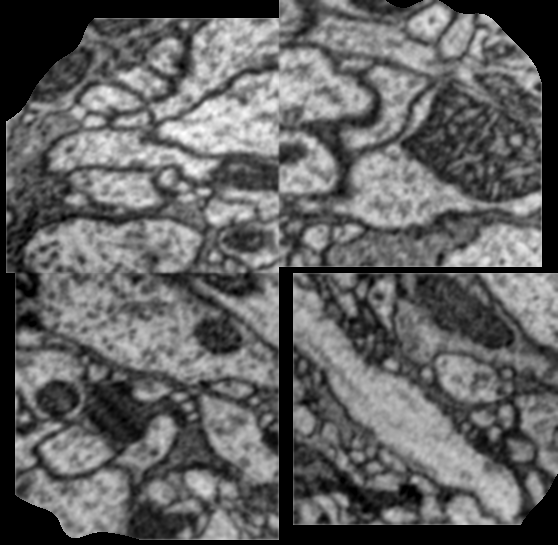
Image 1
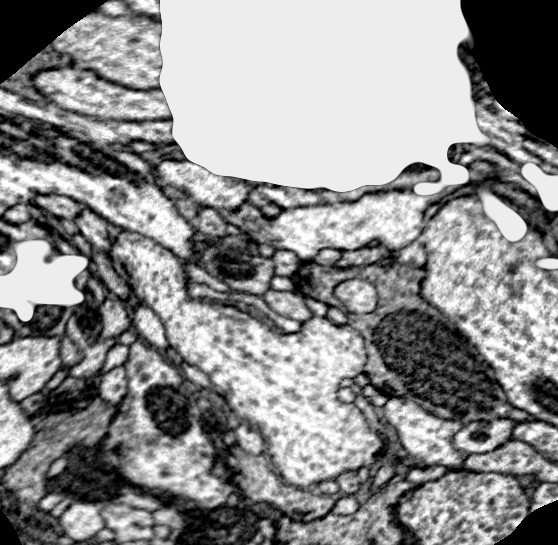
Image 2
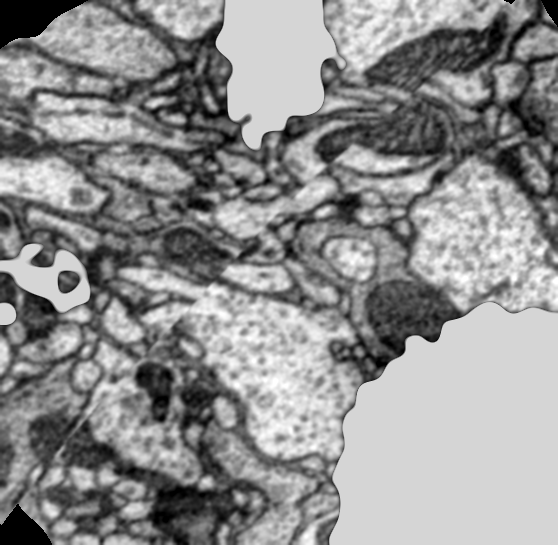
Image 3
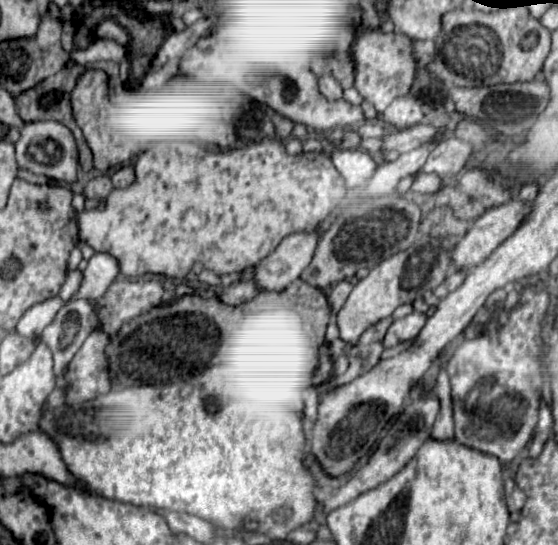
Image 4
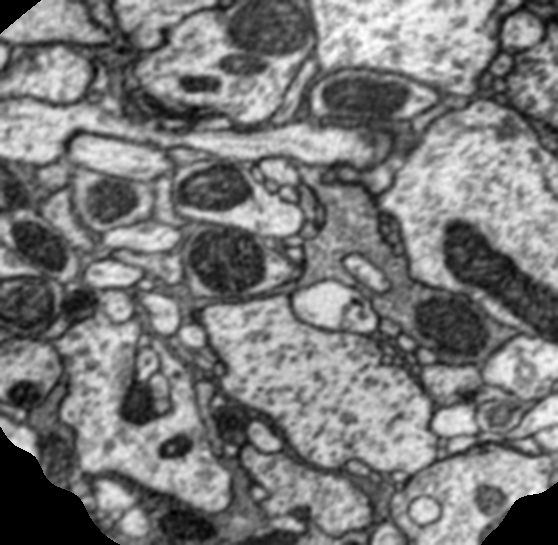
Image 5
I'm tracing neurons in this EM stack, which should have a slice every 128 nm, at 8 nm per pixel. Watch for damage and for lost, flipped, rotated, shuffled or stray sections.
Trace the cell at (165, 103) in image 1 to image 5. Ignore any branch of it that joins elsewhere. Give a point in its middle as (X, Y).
(145, 0)

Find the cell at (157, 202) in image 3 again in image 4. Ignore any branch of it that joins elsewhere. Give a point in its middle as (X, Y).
(440, 222)

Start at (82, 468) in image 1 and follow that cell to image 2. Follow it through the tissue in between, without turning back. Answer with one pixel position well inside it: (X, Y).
(31, 364)

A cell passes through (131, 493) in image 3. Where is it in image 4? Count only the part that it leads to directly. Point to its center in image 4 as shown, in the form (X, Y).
(166, 64)

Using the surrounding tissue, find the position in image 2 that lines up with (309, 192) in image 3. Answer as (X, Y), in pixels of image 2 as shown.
(304, 225)

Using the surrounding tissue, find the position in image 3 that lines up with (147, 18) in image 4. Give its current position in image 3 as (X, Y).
(168, 538)

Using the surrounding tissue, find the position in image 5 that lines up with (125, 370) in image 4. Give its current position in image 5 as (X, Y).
(499, 346)

